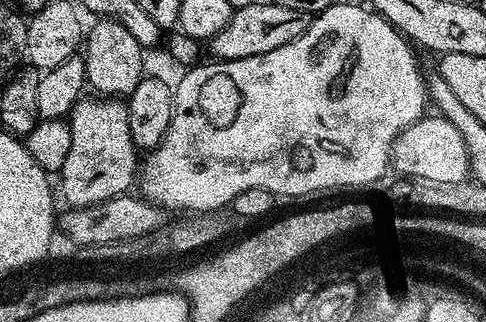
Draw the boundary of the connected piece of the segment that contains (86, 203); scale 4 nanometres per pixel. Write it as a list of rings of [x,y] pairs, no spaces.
[[[116,97],[81,98],[67,116],[70,125],[70,154],[66,157],[66,165],[58,172],[58,183],[64,186],[64,199],[69,208],[93,207],[102,201],[110,201],[114,197],[125,194],[128,187],[133,186],[138,175],[138,148],[130,133],[127,102]]]

